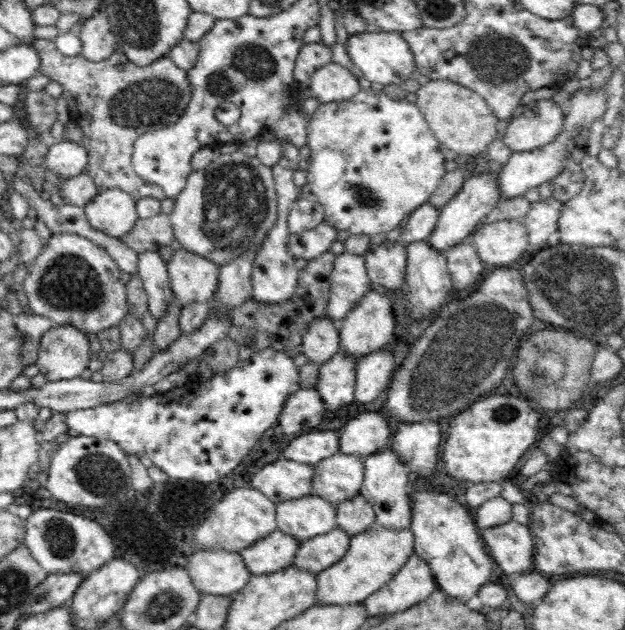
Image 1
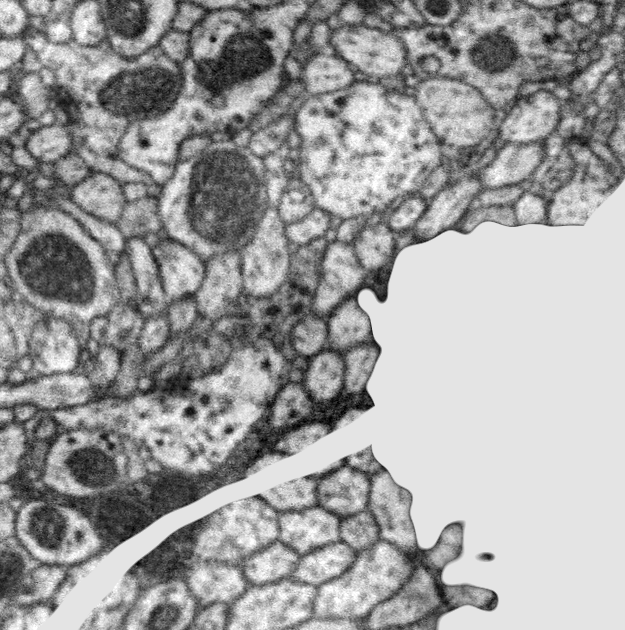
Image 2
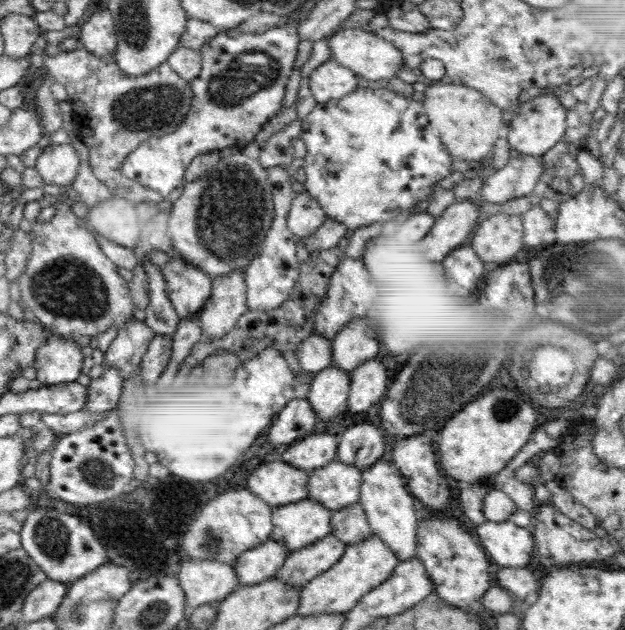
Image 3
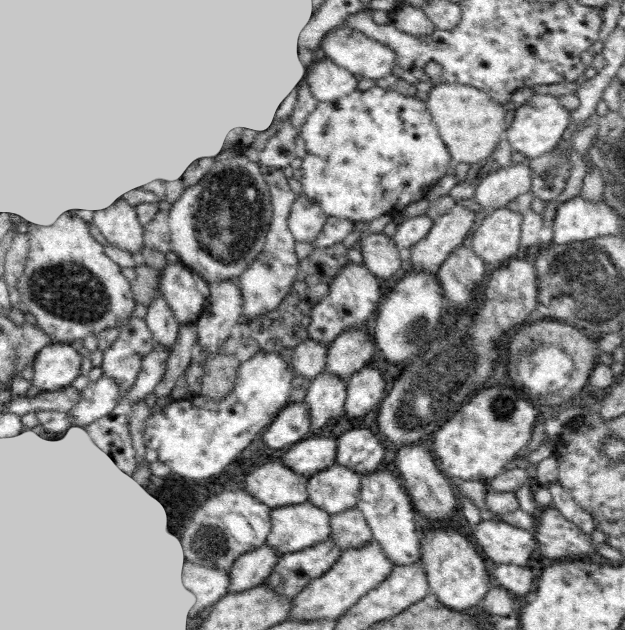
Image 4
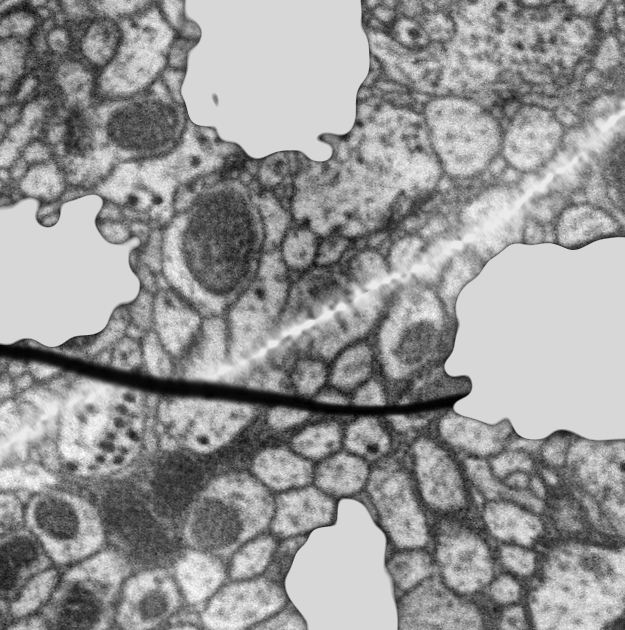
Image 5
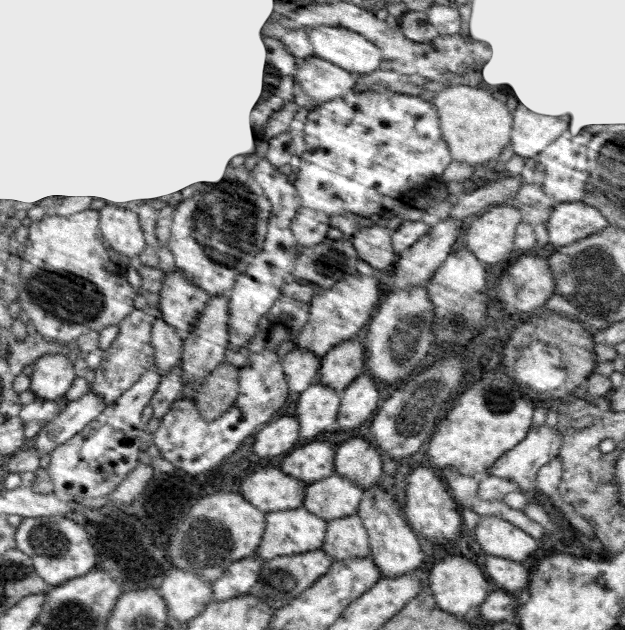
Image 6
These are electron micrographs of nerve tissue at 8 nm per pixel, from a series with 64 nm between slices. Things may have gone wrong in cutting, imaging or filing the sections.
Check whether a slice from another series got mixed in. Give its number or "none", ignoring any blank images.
none

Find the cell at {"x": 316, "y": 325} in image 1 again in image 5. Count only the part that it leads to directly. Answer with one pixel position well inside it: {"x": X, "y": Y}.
{"x": 311, "y": 376}

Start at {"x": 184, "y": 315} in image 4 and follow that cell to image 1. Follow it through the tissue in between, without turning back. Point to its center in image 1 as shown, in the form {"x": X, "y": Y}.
{"x": 194, "y": 279}

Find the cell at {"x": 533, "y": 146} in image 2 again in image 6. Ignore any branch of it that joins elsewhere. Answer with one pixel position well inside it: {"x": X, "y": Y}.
{"x": 498, "y": 192}

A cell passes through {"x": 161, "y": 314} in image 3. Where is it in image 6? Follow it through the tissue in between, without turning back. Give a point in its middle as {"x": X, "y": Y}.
{"x": 167, "y": 345}

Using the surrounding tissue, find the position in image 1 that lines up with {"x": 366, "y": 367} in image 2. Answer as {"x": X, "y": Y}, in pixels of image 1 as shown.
{"x": 375, "y": 379}

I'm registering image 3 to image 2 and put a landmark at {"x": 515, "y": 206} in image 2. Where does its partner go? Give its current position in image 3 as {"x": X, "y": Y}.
{"x": 524, "y": 219}

